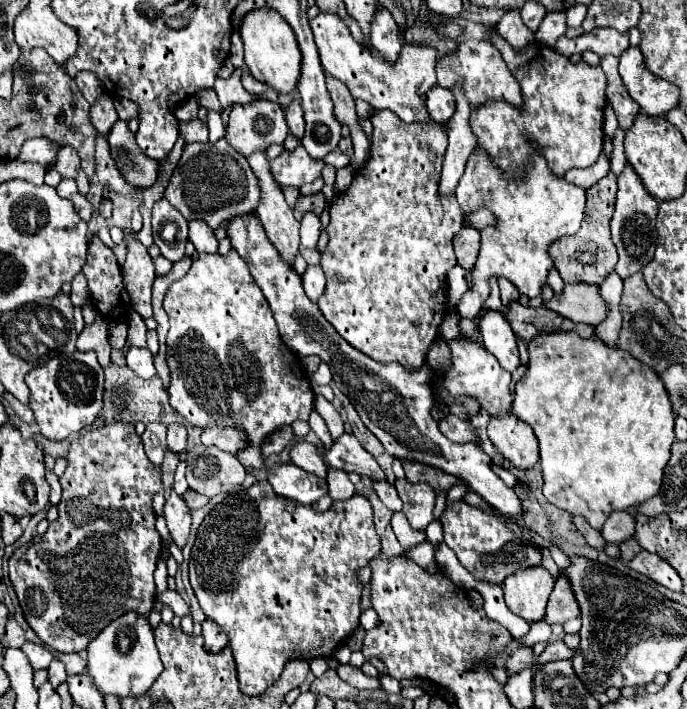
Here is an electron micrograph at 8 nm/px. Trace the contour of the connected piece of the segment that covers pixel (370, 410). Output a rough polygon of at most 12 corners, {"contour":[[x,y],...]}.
{"contour":[[255,213],[231,247],[283,343],[317,355],[389,455],[439,467],[503,515],[521,499],[479,445],[443,437],[433,371],[339,339]]}

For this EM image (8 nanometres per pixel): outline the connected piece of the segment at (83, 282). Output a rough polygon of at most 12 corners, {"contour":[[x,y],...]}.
{"contour":[[83,273],[73,279],[71,301],[81,307],[89,299],[89,287]]}

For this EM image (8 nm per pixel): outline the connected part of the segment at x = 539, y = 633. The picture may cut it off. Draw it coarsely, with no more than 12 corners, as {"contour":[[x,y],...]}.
{"contour":[[537,621],[519,643],[533,647],[551,639],[549,623]]}

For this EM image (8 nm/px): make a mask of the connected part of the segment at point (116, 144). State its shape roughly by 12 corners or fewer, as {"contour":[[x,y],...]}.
{"contour":[[125,121],[107,135],[111,157],[131,187],[151,187],[159,161],[143,155]]}

